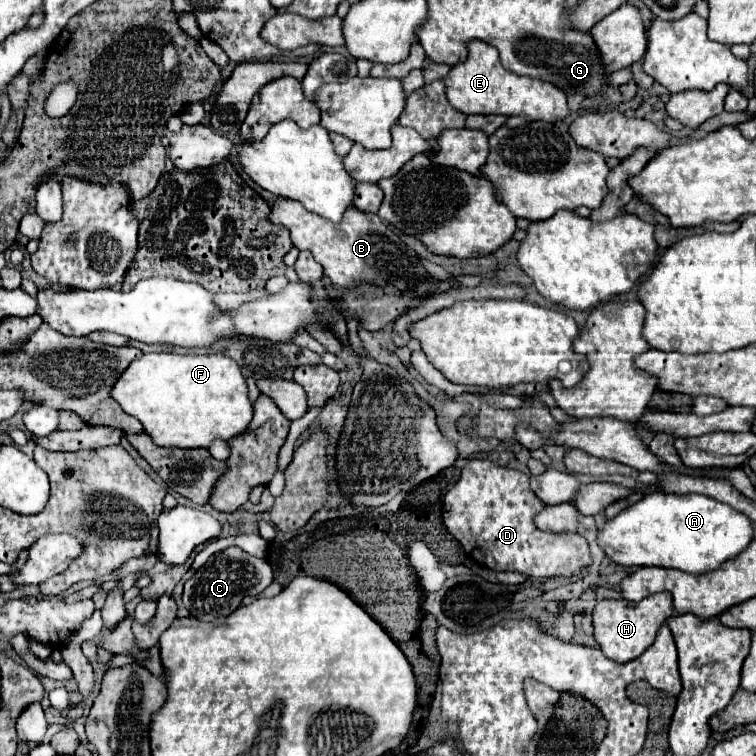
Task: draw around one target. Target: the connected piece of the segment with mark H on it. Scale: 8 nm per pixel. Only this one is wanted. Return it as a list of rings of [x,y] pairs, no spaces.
[[[670,592],[648,596],[646,600],[638,604],[630,604],[626,600],[602,600],[594,608],[594,638],[604,652],[606,658],[626,664],[640,654],[646,652],[646,648],[654,642],[658,628],[674,614],[672,608],[672,596]]]

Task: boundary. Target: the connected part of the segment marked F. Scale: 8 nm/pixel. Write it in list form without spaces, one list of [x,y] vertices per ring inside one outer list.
[[[144,354],[124,370],[110,390],[110,396],[126,414],[142,422],[144,432],[154,444],[164,448],[208,448],[216,438],[230,440],[244,432],[252,420],[252,402],[248,400],[248,386],[240,366],[222,354]]]

